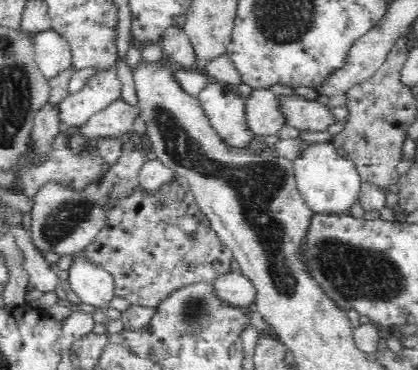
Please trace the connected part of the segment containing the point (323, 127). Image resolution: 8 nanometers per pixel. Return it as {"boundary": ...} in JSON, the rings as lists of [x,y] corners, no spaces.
{"boundary":[[[296,94],[280,95],[278,99],[279,108],[285,114],[287,125],[299,131],[327,132],[333,123],[337,123],[331,108],[317,100],[307,100]]]}

